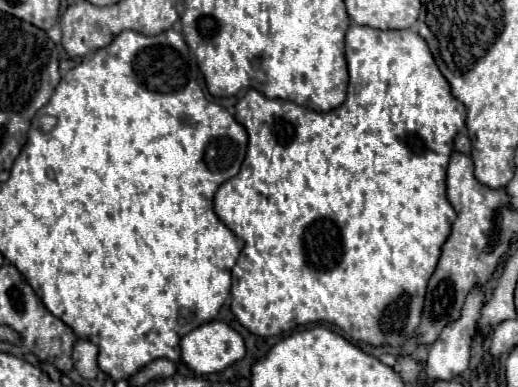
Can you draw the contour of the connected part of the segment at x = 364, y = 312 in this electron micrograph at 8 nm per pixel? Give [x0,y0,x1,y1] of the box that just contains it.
[215,24,465,346]

